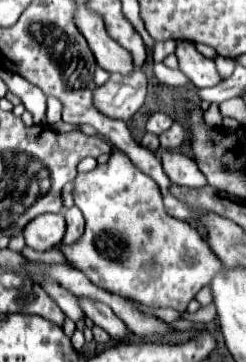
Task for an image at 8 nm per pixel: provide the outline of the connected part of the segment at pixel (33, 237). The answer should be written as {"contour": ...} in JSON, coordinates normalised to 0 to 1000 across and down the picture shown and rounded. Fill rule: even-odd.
{"contour":[[[167,591],[134,602],[102,635],[102,669],[134,691],[191,691],[248,674],[264,646],[264,602],[256,591]]]}

